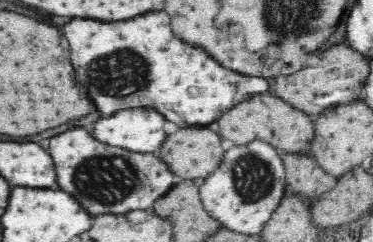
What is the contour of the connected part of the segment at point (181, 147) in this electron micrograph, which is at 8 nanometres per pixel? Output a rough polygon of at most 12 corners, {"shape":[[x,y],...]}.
{"shape":[[179,129],[159,157],[181,179],[205,179],[221,163],[211,129]]}

